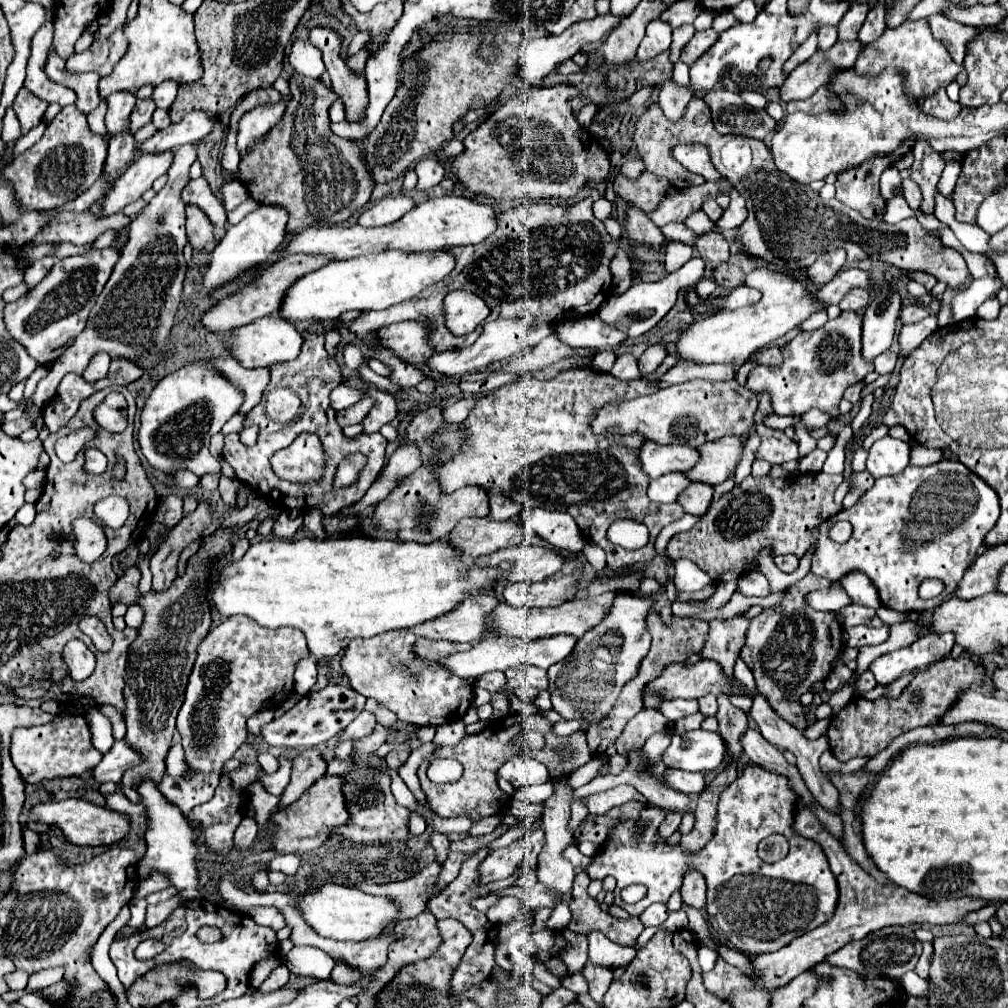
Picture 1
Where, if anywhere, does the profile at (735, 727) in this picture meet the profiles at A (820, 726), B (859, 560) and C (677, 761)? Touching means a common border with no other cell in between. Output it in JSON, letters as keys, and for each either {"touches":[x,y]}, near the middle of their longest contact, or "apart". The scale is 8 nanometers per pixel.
{"A":"apart","B":"apart","C":{"touches":[725,743]}}

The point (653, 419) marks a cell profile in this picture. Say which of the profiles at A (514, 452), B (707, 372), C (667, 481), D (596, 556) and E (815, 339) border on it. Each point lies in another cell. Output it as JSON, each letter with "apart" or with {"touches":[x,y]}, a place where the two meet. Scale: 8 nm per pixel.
{"A":{"touches":[618,402]},"B":{"touches":[697,378]},"C":"apart","D":"apart","E":{"touches":[751,390]}}

